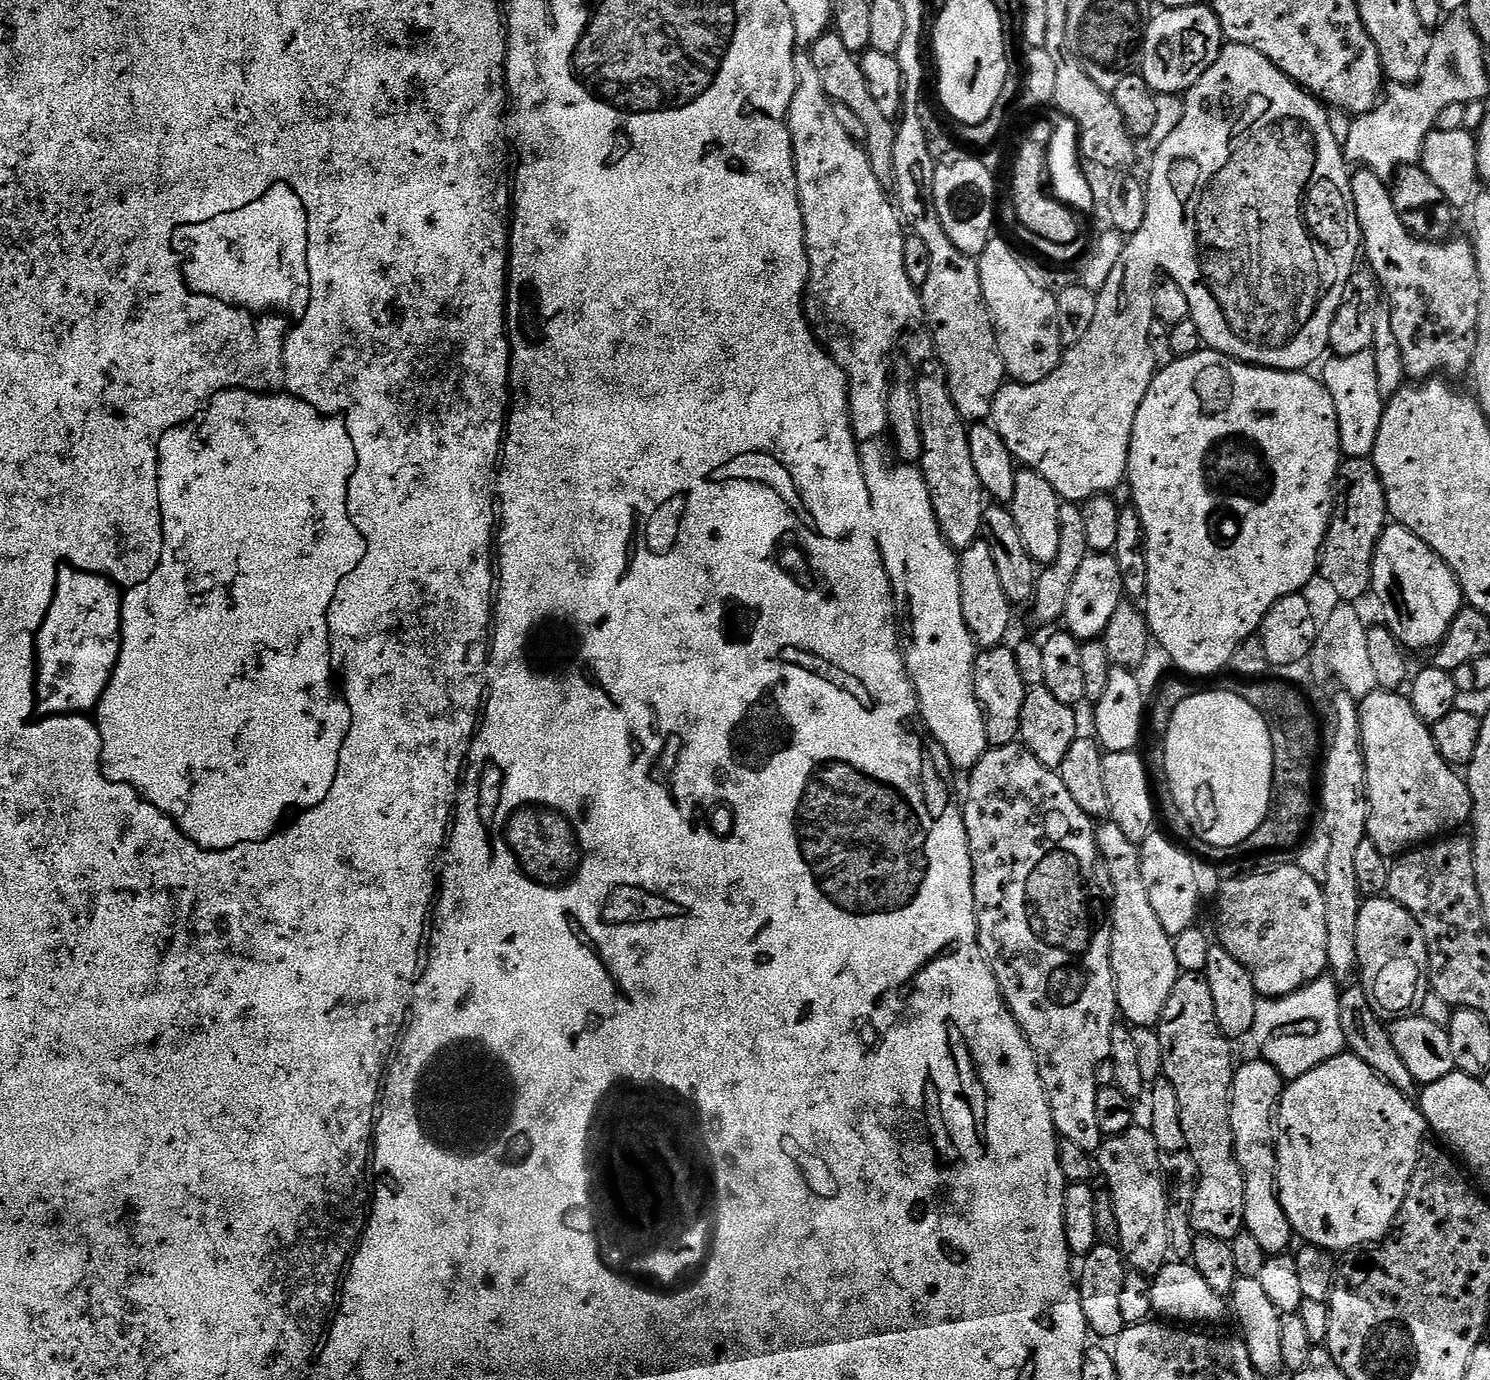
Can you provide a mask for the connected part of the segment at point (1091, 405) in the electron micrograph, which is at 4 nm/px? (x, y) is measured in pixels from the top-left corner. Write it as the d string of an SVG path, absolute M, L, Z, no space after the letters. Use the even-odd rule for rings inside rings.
M1142 222L1140 229L1127 237L1122 250L1122 258L1118 258L1114 270L1110 273L1110 279L1106 281L1106 286L1100 288L1096 298L1098 311L1094 313L1094 323L1090 326L1090 331L1083 336L1082 342L1067 345L1063 349L1060 364L1054 370L1054 374L1042 378L1042 382L1034 382L1033 384L1006 382L1000 387L994 398L990 423L996 427L998 434L1002 434L1002 442L1006 442L1006 446L1012 452L1012 455L1025 469L1042 474L1042 478L1046 478L1046 482L1050 482L1050 486L1054 486L1054 490L1060 495L1061 501L1083 502L1089 500L1091 496L1112 494L1115 493L1120 484L1125 483L1128 475L1128 455L1132 445L1132 431L1134 430L1134 414L1138 414L1138 406L1142 406L1142 398L1146 398L1146 390L1150 379L1148 360L1150 364L1152 341L1154 339L1152 324L1154 325L1156 320L1154 290L1158 283L1158 274L1162 273L1163 264L1164 256L1156 256L1156 240L1148 240L1148 223Z

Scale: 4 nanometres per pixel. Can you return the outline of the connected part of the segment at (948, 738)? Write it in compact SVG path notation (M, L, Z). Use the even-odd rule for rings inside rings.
M879 439L866 440L859 445L860 449L860 465L862 466L862 474L866 478L866 490L870 490L870 502L874 510L874 526L876 527L876 537L878 538L878 546L880 553L884 559L886 566L886 574L892 583L892 591L899 603L908 611L908 636L906 632L906 643L903 645L902 651L904 654L904 665L908 668L908 674L912 677L912 685L916 691L916 700L920 704L918 713L919 719L924 719L924 724L928 727L928 732L934 739L940 743L940 748L944 751L944 756L956 768L964 768L964 770L971 770L978 761L987 754L990 747L988 742L988 735L986 734L986 722L984 721L984 709L980 707L976 691L974 690L974 682L972 681L972 671L976 665L976 658L978 655L978 645L972 639L972 632L966 626L966 618L962 618L962 586L960 585L960 557L957 549L951 548L944 540L942 530L936 521L934 514L934 506L930 502L930 490L926 486L924 476L921 474L919 467L913 466L911 463L897 462L888 457L886 449L880 445Z

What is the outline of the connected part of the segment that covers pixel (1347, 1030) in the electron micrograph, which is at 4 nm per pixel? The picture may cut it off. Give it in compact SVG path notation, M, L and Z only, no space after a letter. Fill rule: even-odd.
M1363 986L1352 987L1345 987L1340 994L1340 1021L1347 1051L1351 1055L1362 1058L1362 1062L1366 1062L1366 1066L1373 1068L1387 1084L1394 1086L1403 1096L1419 1097L1422 1091L1421 1085L1416 1083L1414 1074L1410 1074L1406 1062L1402 1062L1401 1055L1394 1048L1394 1042L1388 1033L1389 1025L1380 1021L1381 1013L1368 999L1368 991Z

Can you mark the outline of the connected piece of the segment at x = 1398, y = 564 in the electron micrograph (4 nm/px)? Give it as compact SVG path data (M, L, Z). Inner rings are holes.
M1395 522L1385 527L1384 533L1380 535L1380 540L1376 544L1376 553L1372 563L1371 589L1387 601L1390 618L1392 618L1389 628L1408 650L1412 648L1432 650L1439 646L1446 638L1454 618L1466 604L1464 592L1446 561L1425 540L1418 538L1410 529L1403 528Z

